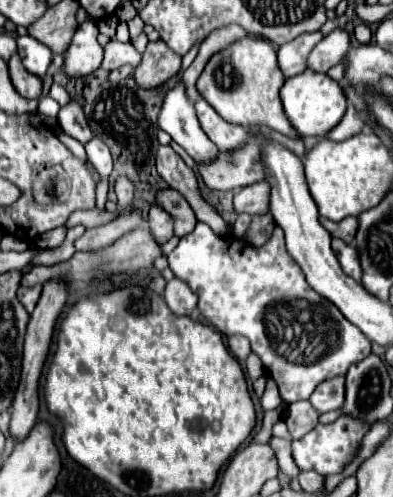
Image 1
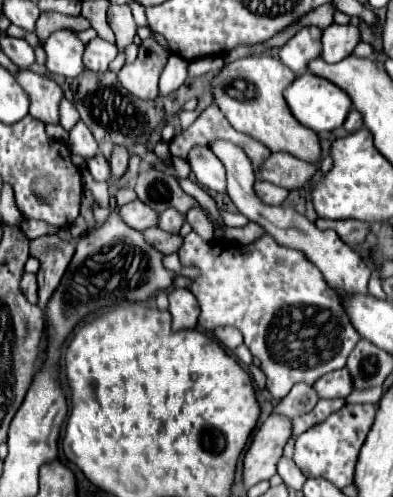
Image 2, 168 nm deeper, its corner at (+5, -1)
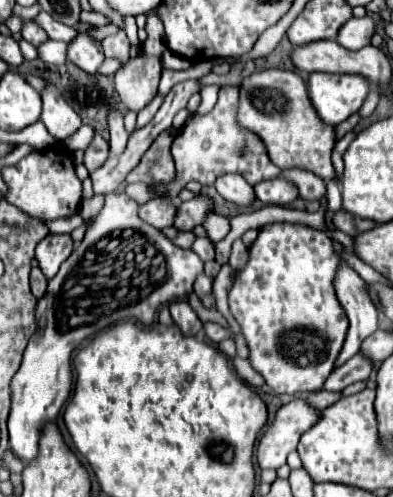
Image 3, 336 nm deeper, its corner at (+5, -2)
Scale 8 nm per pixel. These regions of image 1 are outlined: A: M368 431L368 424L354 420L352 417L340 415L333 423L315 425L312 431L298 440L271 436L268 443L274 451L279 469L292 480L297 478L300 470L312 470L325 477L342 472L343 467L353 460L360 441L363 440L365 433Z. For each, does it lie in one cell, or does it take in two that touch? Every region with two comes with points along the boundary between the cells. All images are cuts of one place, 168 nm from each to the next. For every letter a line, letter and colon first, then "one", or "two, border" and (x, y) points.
A: two, border (291, 440), (291, 456), (299, 470)

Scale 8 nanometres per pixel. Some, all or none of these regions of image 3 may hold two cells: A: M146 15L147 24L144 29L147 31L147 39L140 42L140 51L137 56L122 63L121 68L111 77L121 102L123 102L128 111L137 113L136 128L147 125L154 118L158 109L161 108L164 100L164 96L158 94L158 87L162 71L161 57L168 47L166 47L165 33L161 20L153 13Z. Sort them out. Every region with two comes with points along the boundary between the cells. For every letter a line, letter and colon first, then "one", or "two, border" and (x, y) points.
A: two, border (158, 94), (147, 103), (136, 112)

